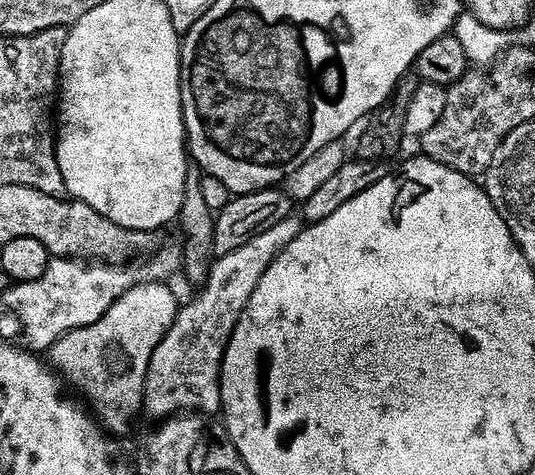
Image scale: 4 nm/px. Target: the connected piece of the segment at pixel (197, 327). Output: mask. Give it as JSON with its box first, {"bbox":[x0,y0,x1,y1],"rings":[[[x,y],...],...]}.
{"bbox":[143,216,302,420],"rings":[[[289,216],[278,220],[278,224],[270,224],[262,232],[250,236],[246,244],[238,244],[234,252],[226,252],[219,255],[213,261],[212,267],[208,270],[208,275],[204,282],[199,283],[196,295],[188,303],[181,305],[177,309],[174,320],[162,336],[162,340],[154,348],[150,356],[150,364],[146,368],[146,380],[144,381],[144,404],[143,413],[149,414],[155,420],[163,420],[171,415],[181,412],[195,412],[205,416],[219,415],[220,408],[220,365],[224,359],[224,349],[242,316],[242,308],[246,308],[246,300],[250,300],[250,292],[254,292],[258,280],[262,280],[262,272],[270,268],[274,256],[298,236],[302,229],[302,222],[299,217]]]}

